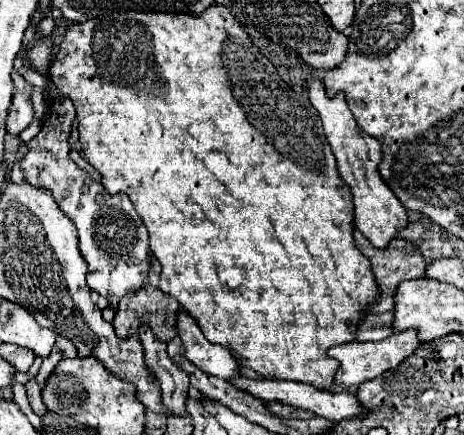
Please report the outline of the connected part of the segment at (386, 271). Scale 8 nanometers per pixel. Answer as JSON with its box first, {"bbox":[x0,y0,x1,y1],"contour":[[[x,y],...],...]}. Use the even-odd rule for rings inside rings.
{"bbox":[354,230,426,314],"contour":[[[354,230],[354,240],[356,240],[358,250],[370,260],[372,272],[374,272],[376,282],[378,282],[378,286],[380,286],[380,300],[378,300],[378,304],[372,306],[372,312],[378,312],[378,314],[380,314],[380,312],[390,312],[390,310],[394,308],[394,294],[396,294],[398,284],[404,282],[404,280],[410,280],[410,278],[424,278],[424,276],[426,276],[426,262],[424,262],[424,258],[422,258],[422,252],[420,252],[414,244],[404,242],[404,240],[400,240],[400,238],[398,238],[398,240],[392,240],[390,246],[384,248],[384,250],[374,248],[374,246],[362,236],[362,232],[358,232],[358,230]]]}

